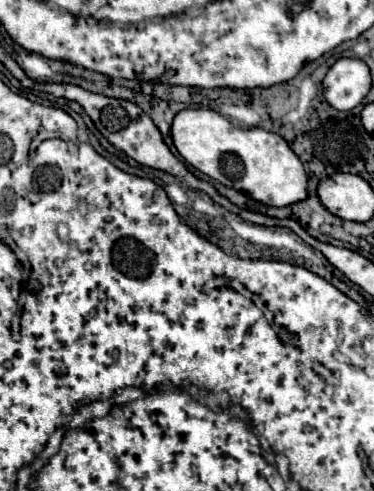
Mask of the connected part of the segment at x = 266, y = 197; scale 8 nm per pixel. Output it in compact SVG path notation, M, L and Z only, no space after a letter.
M186 108L172 122L172 140L182 158L216 182L244 192L266 206L284 208L306 198L306 172L298 156L278 136L262 128L242 130L214 110Z

